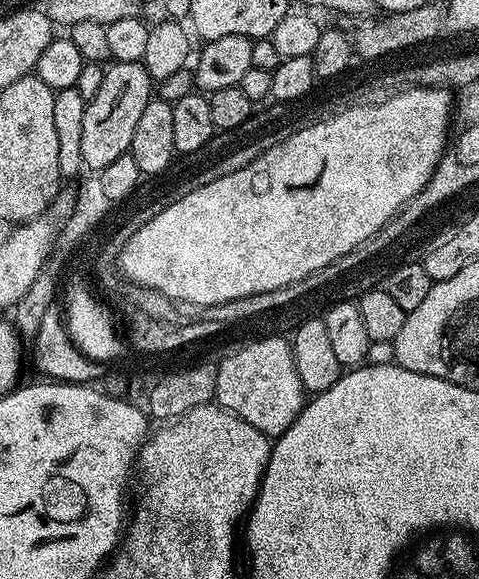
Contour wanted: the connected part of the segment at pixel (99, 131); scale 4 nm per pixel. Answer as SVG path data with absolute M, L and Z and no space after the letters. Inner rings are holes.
M114 62L104 70L102 85L95 97L86 102L83 113L83 161L93 173L101 172L111 165L111 161L129 154L131 137L135 137L135 125L155 91L144 62Z

